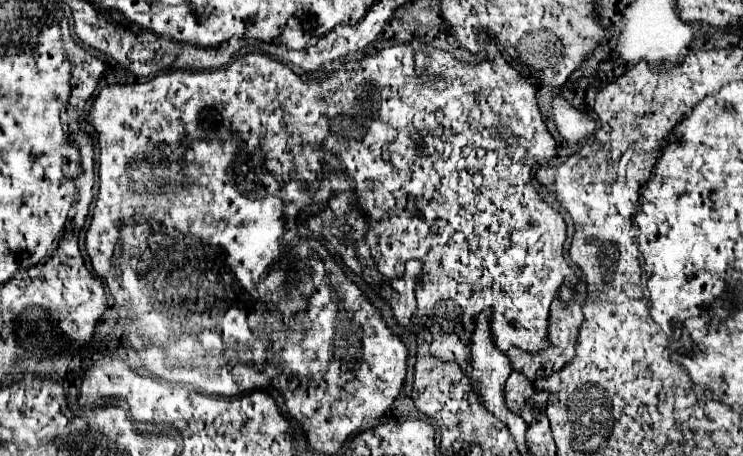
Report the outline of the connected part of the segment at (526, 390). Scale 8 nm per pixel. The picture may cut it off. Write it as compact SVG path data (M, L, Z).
M517 370L511 372L511 376L507 380L507 388L505 388L505 400L507 400L509 410L523 416L527 424L531 424L535 420L531 398L537 396L537 392L547 392L547 390L537 390L533 386L533 382L527 380L525 374L521 374Z

